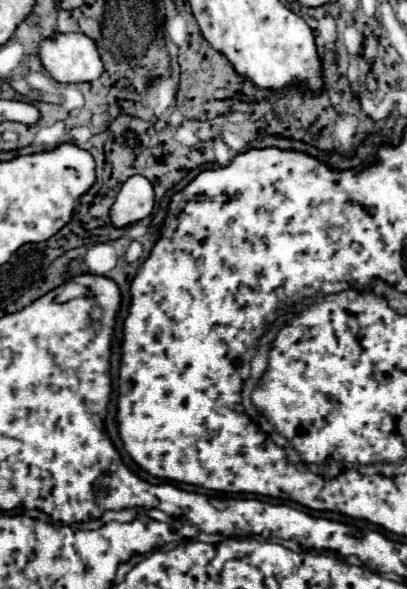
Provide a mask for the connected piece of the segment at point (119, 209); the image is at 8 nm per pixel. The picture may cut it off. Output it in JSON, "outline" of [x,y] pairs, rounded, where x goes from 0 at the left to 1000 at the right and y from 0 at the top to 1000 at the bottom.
{"outline":[[[322,301],[302,311],[287,338],[268,358],[278,385],[307,385],[317,379],[346,375],[376,358],[376,317],[351,301]]]}

